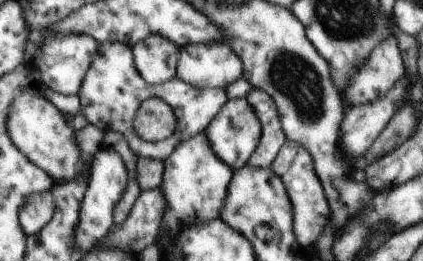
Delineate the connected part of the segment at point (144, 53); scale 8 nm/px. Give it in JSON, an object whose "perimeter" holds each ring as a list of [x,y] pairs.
{"perimeter":[[[157,33],[132,46],[136,68],[153,87],[164,86],[176,76],[180,49],[168,38]]]}

